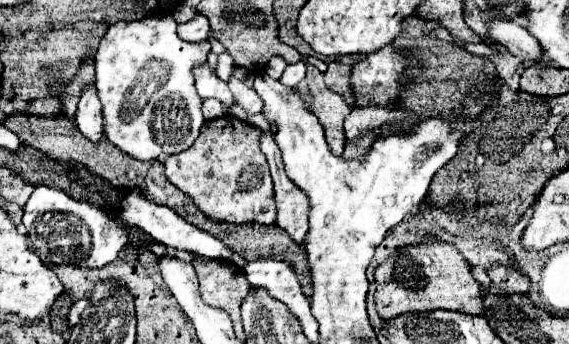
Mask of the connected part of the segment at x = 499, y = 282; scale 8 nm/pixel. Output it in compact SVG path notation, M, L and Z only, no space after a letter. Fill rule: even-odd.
M494 267L490 271L492 275L492 287L494 291L504 291L506 295L526 295L530 289L530 281L528 277L512 271L512 269L504 269L504 267Z

